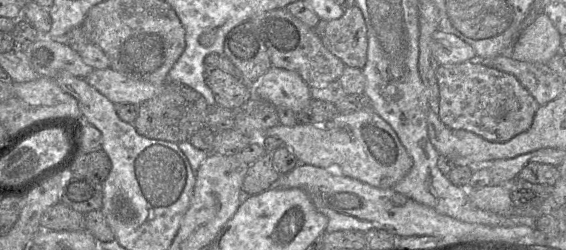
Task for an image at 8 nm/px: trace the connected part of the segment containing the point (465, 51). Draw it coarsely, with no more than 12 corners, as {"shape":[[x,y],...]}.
{"shape":[[436,30],[431,51],[438,65],[477,58],[471,45]]}

